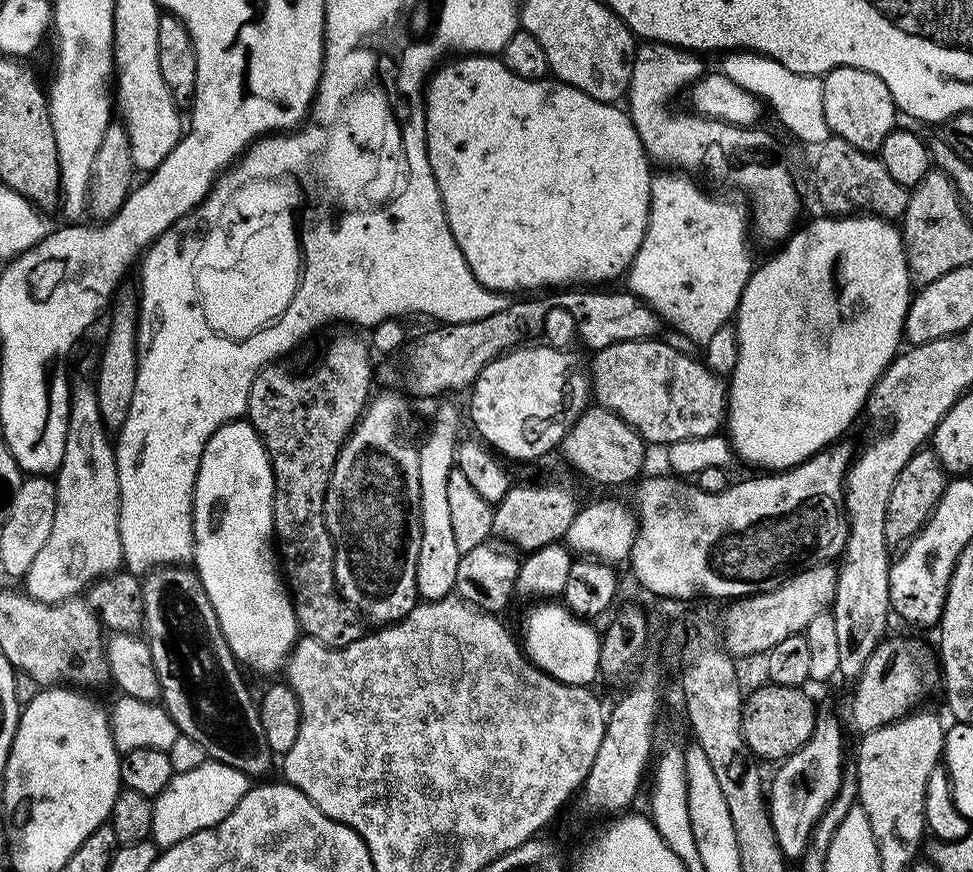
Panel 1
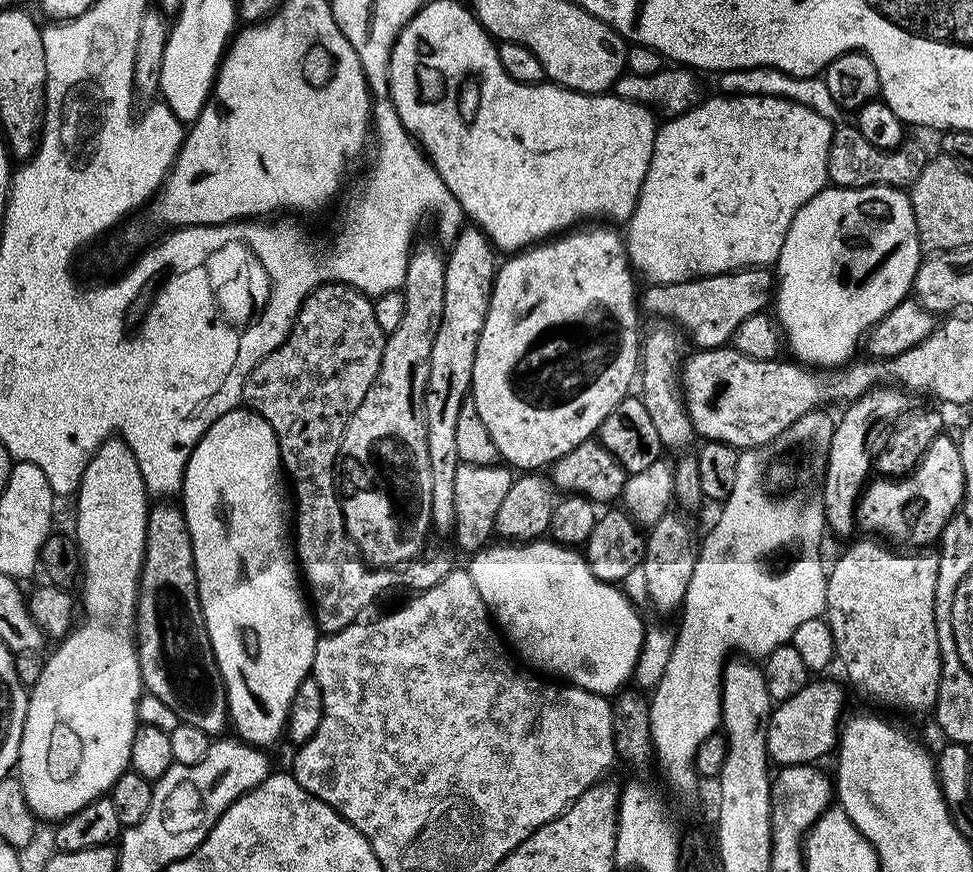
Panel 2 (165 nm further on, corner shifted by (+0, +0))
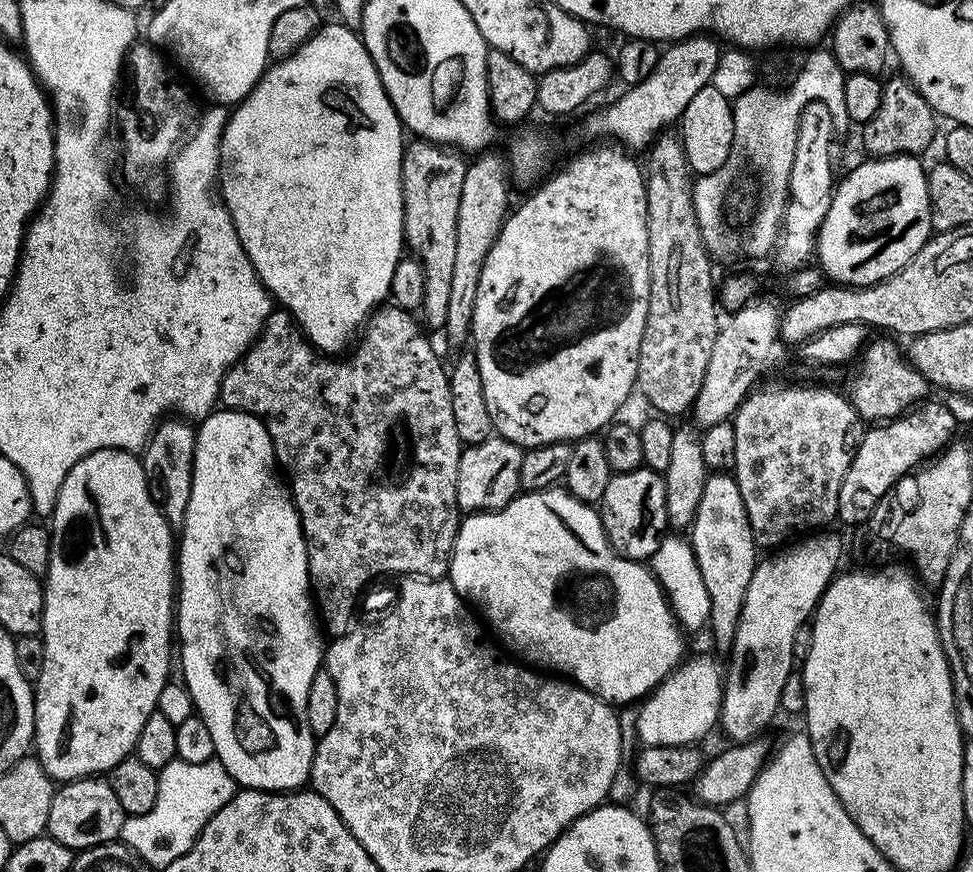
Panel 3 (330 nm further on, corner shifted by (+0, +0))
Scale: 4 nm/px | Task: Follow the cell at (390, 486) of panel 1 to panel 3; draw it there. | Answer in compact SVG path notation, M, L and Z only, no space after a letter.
M419 138L407 141L402 162L404 239L419 260L426 282L423 323L436 330L443 329L446 310L450 306L450 281L454 279L458 234L458 202L462 199L462 182L467 169L465 157L451 146Z

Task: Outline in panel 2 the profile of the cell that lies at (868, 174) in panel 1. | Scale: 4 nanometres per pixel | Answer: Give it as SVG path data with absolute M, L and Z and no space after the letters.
M854 126L837 127L830 144L828 179L838 188L890 186L908 190L914 182L918 182L918 174L922 174L922 166L926 166L929 158L929 153L924 153L920 144L908 142L892 152L883 152L878 150L878 146L870 146L870 142L866 142L866 138L862 138L862 134Z

